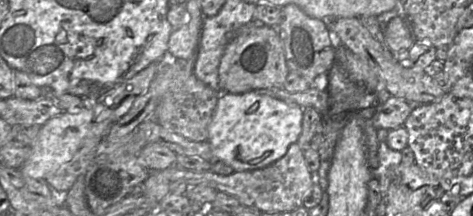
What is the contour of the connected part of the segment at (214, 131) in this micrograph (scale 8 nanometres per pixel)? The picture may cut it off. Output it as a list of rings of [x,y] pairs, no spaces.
[[[256,91],[240,94],[220,93],[212,119],[208,125],[208,142],[214,160],[231,166],[234,171],[262,169],[282,158],[288,148],[296,143],[302,132],[303,108]]]

